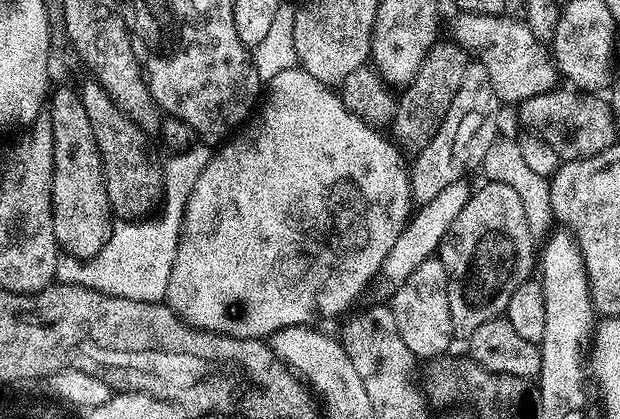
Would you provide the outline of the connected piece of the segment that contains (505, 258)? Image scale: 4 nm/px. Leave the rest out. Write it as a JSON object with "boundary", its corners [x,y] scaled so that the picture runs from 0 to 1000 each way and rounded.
{"boundary":[[[787,432],[777,449],[758,465],[753,492],[737,496],[724,525],[727,549],[715,558],[715,578],[708,594],[708,616],[721,644],[721,711],[727,730],[727,778],[732,804],[753,807],[766,797],[779,768],[792,768],[813,757],[818,721],[824,721],[824,702],[844,671],[855,666],[863,649],[863,561],[852,544],[850,518],[844,506],[842,475],[831,456],[811,434]]]}

